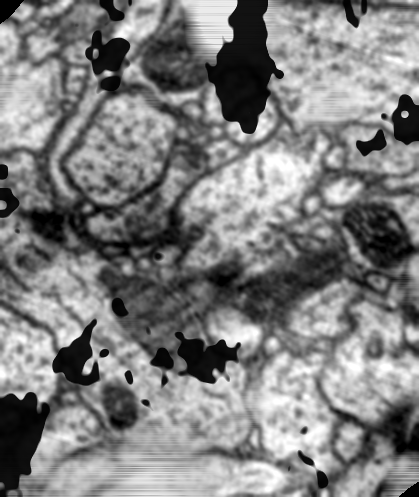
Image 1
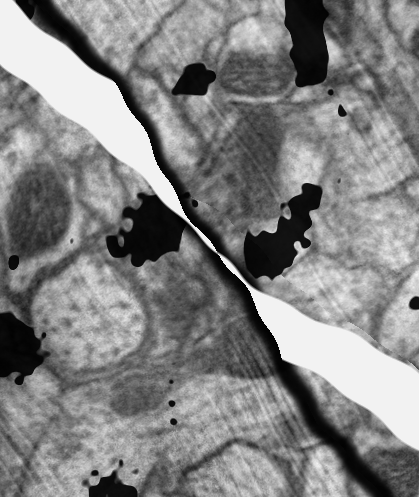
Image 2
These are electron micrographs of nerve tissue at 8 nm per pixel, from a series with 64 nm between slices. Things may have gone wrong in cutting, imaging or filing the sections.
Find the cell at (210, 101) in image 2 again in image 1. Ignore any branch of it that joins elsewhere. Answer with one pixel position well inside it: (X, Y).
(341, 190)

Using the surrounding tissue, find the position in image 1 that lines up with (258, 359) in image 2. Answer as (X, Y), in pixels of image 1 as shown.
(133, 314)

